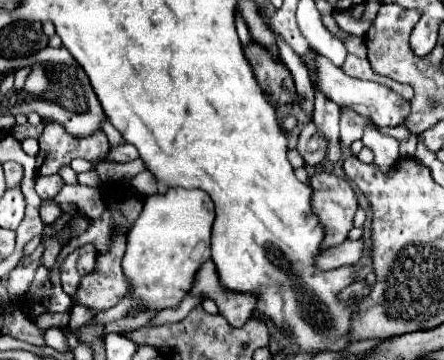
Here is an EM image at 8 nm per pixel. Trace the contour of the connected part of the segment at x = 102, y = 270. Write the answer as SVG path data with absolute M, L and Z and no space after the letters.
M119 232L117 238L113 238L113 246L109 248L109 252L97 258L95 270L81 280L73 296L73 304L89 306L93 318L101 310L113 308L129 290L127 278L121 270L123 252L125 252L125 234Z

